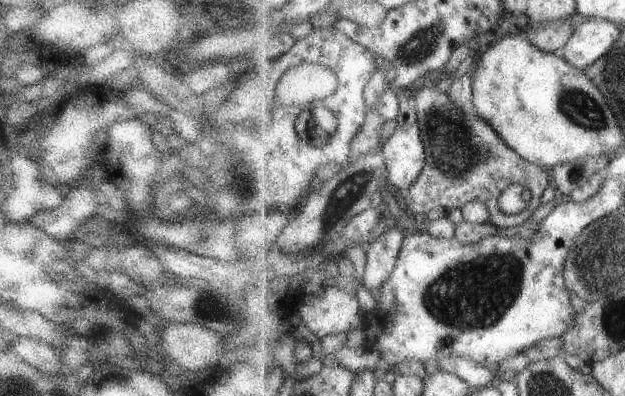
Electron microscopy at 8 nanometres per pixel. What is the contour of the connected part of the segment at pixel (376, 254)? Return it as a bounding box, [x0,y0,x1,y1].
[362,225,408,290]

